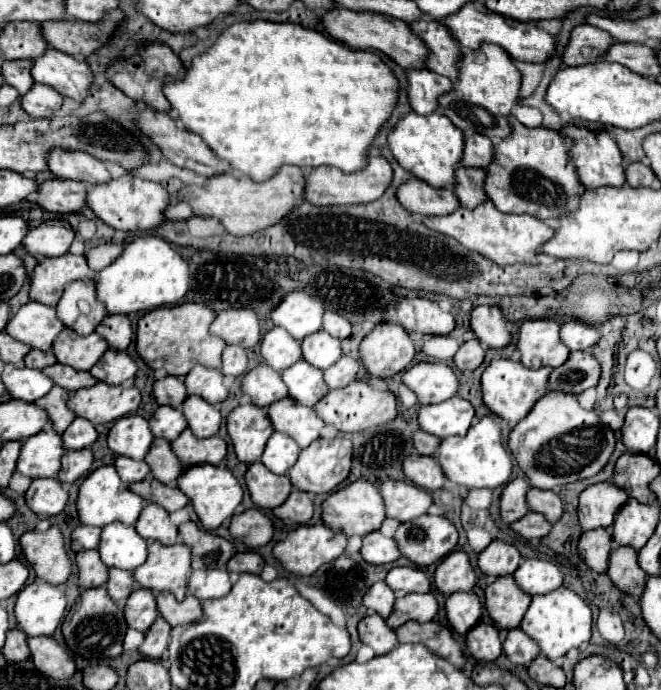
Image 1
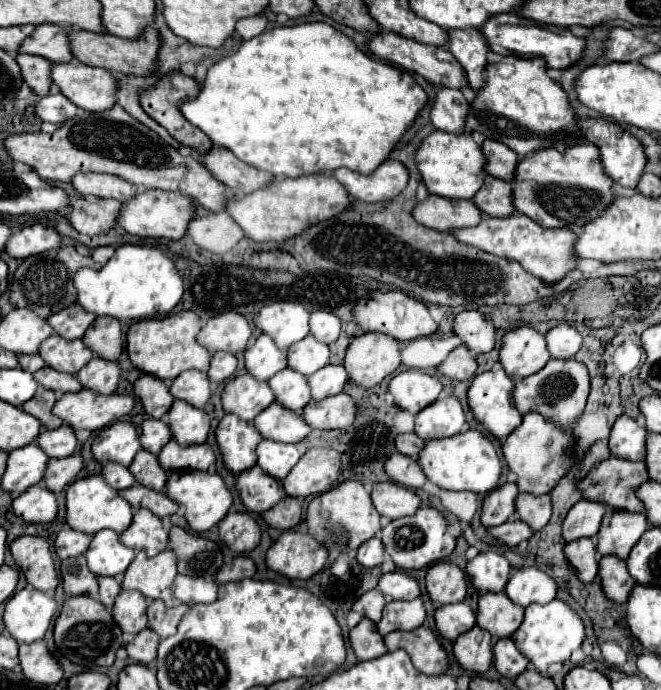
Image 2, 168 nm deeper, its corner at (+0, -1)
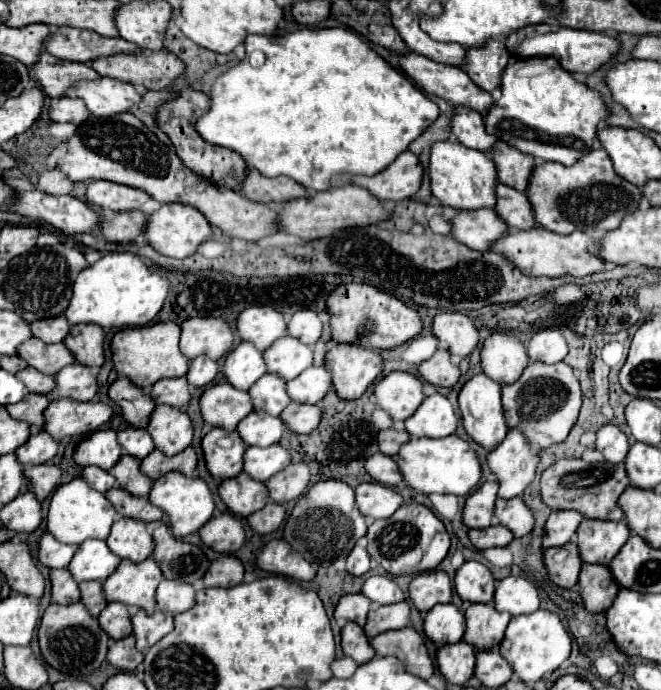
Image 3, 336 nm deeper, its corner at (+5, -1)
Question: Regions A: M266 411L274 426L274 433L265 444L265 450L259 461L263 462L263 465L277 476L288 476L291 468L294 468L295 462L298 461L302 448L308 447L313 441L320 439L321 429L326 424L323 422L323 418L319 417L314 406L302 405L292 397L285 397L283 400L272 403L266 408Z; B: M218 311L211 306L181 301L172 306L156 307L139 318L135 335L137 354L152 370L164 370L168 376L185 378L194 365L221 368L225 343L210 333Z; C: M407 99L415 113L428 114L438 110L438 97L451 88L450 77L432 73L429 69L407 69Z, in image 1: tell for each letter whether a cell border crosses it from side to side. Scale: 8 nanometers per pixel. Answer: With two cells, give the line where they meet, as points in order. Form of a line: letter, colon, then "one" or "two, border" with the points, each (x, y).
A: two, border (274, 431), (286, 432), (294, 438), (301, 448)
B: one
C: one

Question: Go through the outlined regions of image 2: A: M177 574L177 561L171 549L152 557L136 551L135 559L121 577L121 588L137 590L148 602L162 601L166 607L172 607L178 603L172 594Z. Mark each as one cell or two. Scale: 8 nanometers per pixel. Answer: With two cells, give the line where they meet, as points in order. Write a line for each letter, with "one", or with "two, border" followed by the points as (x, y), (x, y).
A: one

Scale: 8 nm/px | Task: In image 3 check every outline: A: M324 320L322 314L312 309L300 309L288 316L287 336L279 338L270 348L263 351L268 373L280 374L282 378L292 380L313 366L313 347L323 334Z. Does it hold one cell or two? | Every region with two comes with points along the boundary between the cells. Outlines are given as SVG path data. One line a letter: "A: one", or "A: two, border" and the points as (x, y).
A: two, border (287, 335), (296, 337), (312, 347)

